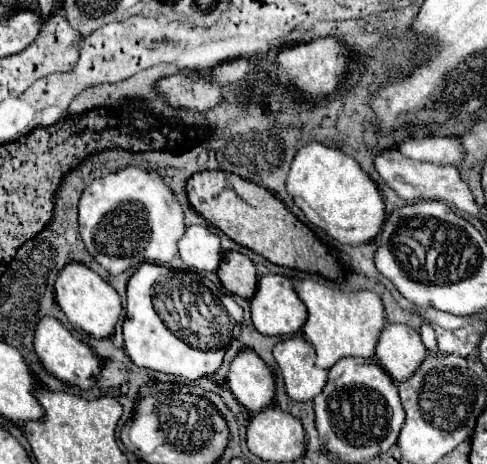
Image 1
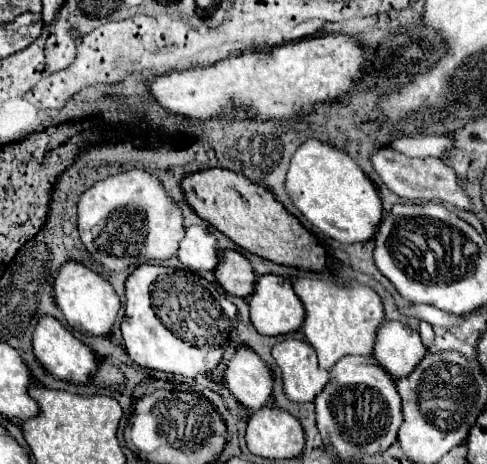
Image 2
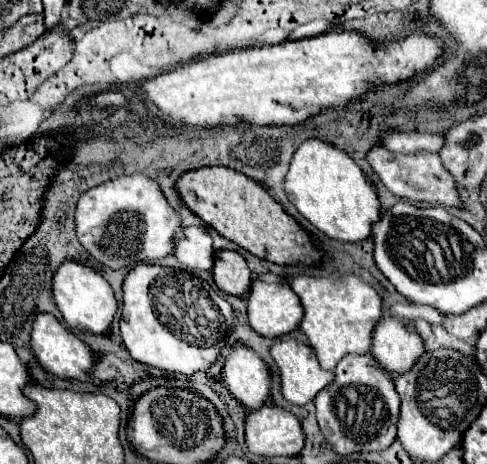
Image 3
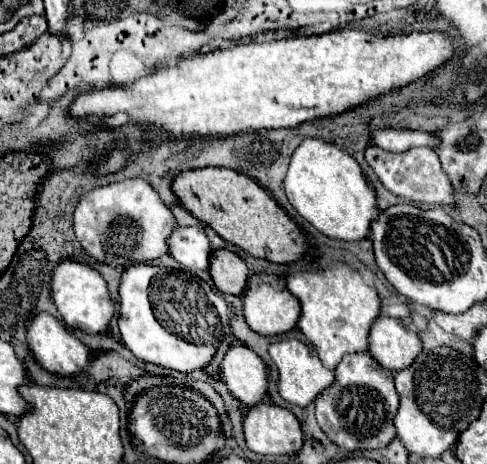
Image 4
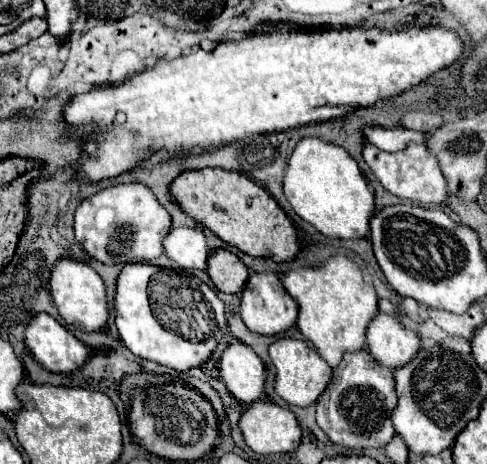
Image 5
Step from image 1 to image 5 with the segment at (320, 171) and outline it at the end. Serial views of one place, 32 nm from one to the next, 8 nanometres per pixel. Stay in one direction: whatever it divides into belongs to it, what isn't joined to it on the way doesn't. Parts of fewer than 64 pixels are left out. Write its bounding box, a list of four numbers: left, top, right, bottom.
[284,138,374,238]

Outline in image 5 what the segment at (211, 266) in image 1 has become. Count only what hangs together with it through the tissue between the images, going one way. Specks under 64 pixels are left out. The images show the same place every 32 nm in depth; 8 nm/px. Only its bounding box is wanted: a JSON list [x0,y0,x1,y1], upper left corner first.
[164,228,208,270]

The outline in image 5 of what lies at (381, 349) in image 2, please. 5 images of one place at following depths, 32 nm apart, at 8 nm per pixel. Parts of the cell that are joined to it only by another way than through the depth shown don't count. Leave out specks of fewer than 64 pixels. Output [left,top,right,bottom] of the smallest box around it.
[366,312,420,370]

